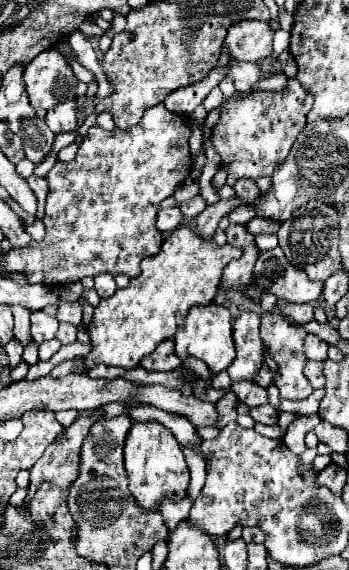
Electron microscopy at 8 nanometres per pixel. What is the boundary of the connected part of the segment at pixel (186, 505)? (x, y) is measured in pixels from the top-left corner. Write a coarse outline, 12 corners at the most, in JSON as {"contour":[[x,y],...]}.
{"contour":[[190,500],[162,502],[168,536],[188,516]]}

